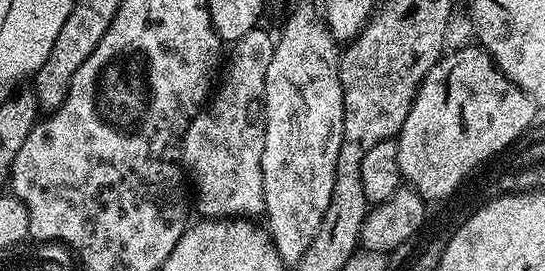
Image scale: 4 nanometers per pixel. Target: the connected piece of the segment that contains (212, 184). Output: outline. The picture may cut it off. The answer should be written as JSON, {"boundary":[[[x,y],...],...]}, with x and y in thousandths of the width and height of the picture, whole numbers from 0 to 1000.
{"boundary":[[[479,96],[462,103],[455,122],[448,122],[448,137],[440,137],[440,151],[433,151],[420,177],[411,218],[411,244],[404,262],[407,310],[402,321],[398,310],[389,362],[365,406],[363,424],[349,450],[334,509],[330,587],[345,635],[347,672],[354,686],[356,675],[363,686],[360,779],[361,790],[365,779],[365,797],[380,808],[473,801],[488,775],[484,638],[481,635],[484,491],[488,487],[484,369],[488,358],[492,236],[499,225],[506,144],[501,125],[495,133],[492,118],[481,111]]]}

